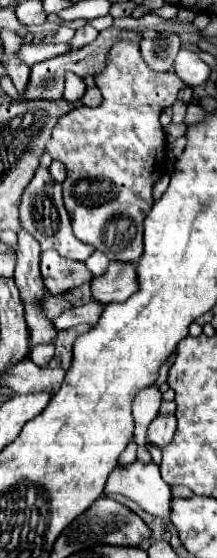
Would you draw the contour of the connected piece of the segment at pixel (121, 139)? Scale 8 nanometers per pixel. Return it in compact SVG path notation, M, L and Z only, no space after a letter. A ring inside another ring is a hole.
M132 41L114 43L106 59L106 67L94 79L104 97L102 105L94 109L76 107L58 119L50 143L46 145L46 153L62 161L68 169L68 177L62 187L64 205L72 219L74 235L80 241L94 245L98 251L104 251L104 255L112 261L138 261L144 247L144 217L152 209L152 187L164 173L162 165L166 165L166 135L160 125L160 113L176 101L176 95L184 83L176 73L158 75L150 71L146 63L142 63L138 43Z

